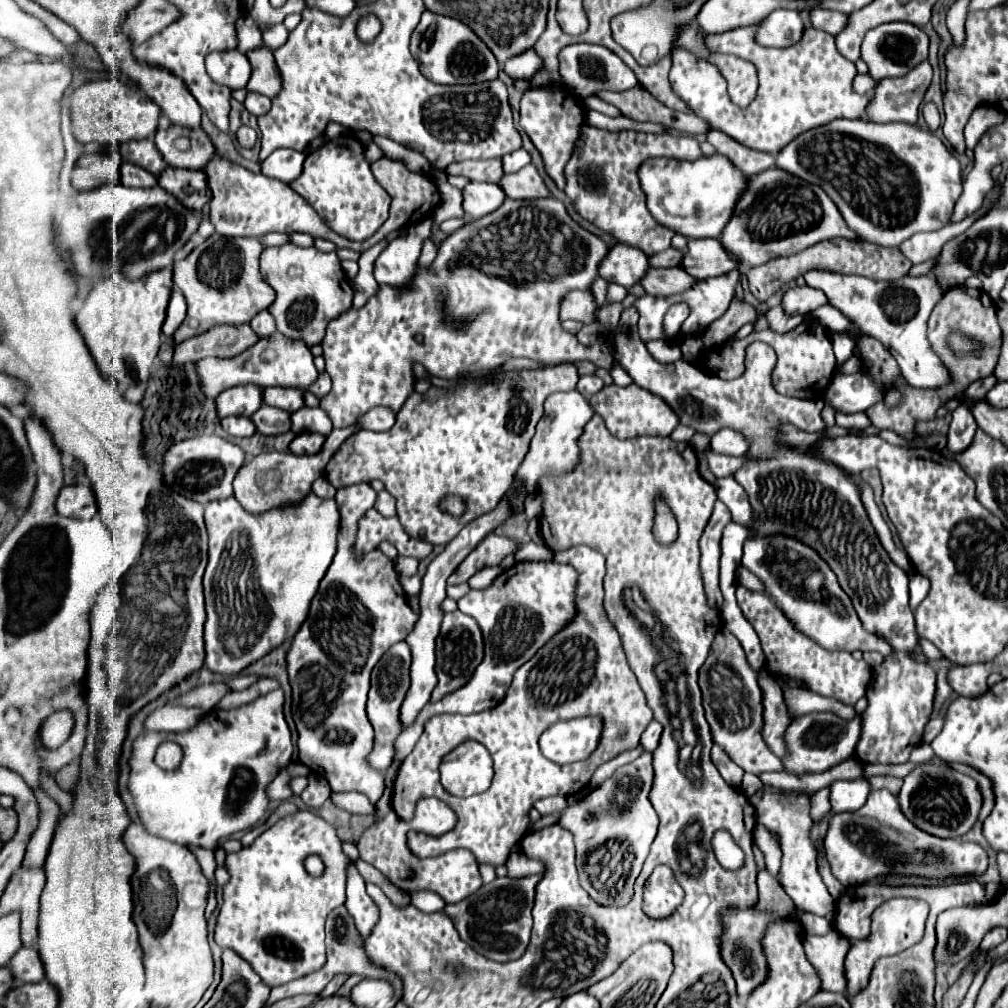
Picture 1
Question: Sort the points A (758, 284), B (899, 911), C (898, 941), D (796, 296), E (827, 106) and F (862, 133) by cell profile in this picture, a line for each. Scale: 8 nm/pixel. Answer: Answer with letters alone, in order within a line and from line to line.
A
B C
D
E
F

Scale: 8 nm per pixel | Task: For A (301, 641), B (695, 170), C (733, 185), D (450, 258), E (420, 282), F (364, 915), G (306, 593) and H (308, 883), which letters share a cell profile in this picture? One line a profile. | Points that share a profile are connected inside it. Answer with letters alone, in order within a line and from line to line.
A
B C
D E
F
G
H

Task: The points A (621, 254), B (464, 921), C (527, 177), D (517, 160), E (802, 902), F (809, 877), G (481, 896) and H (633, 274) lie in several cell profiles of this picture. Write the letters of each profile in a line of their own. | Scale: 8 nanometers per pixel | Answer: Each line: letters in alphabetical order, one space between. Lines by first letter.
A H
B G
C
D
E F

